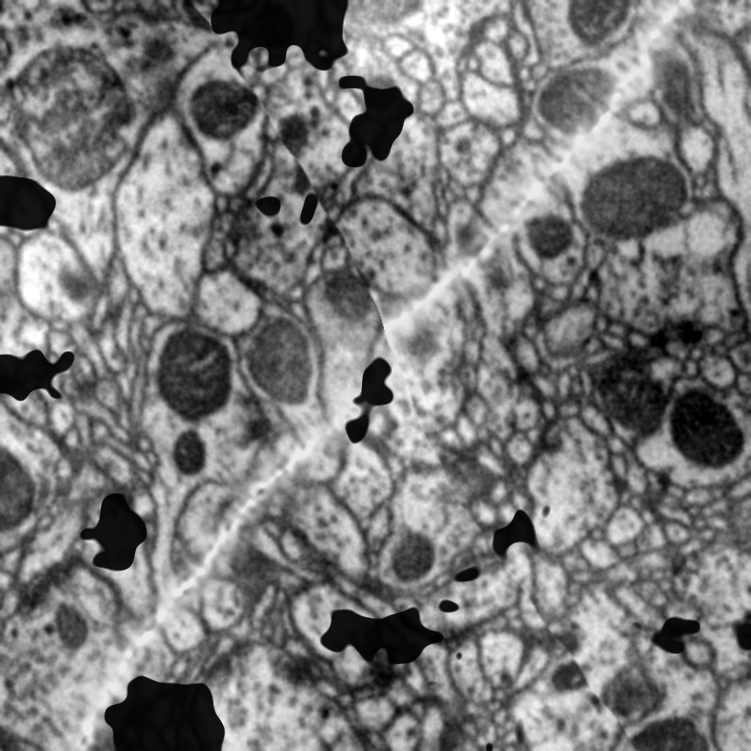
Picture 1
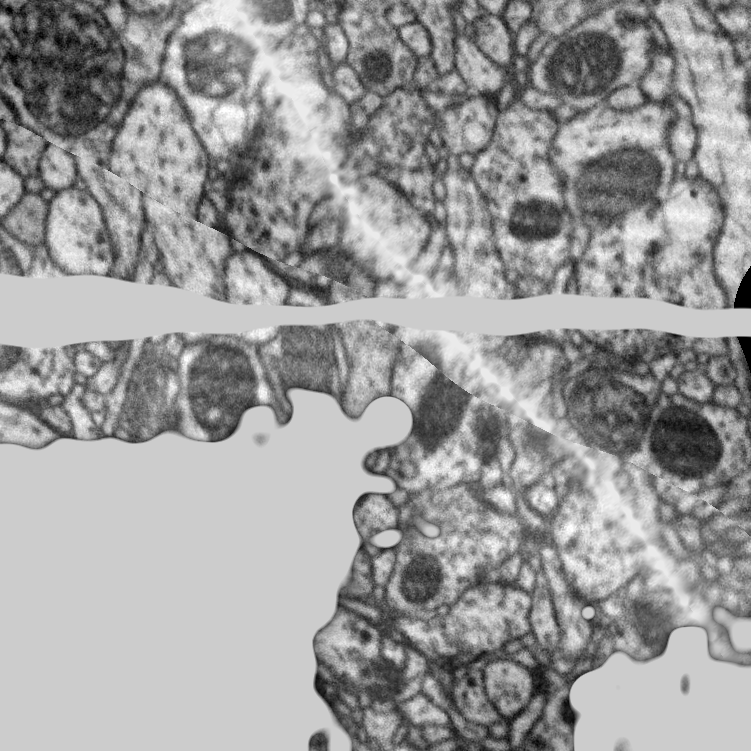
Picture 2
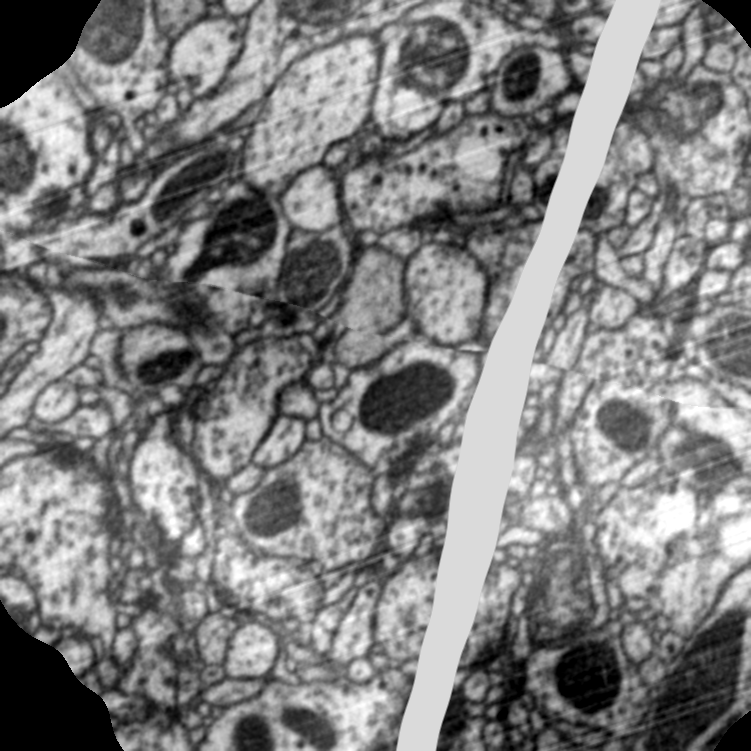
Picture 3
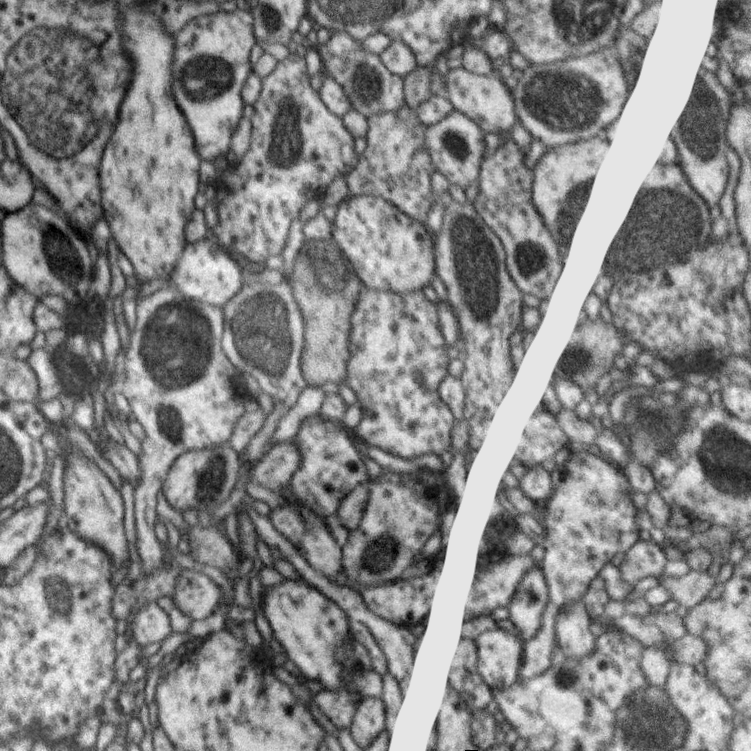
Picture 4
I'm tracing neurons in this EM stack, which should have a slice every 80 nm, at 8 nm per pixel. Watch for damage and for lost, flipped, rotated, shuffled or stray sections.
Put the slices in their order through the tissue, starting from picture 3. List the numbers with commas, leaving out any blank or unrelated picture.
3, 2, 1, 4

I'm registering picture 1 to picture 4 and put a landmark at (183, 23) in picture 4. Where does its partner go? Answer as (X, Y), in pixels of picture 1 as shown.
(200, 52)

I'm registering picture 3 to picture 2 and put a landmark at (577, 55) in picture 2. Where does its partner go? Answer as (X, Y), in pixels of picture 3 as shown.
(729, 331)

